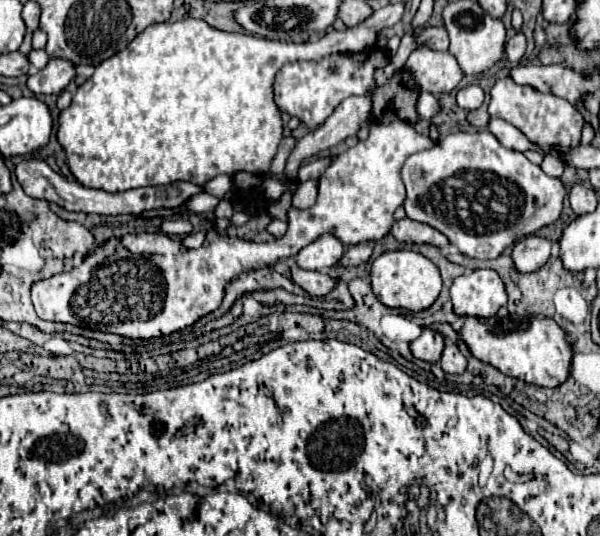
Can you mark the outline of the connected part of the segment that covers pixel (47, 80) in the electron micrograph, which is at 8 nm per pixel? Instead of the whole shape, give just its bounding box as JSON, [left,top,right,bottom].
[28,59,76,95]

